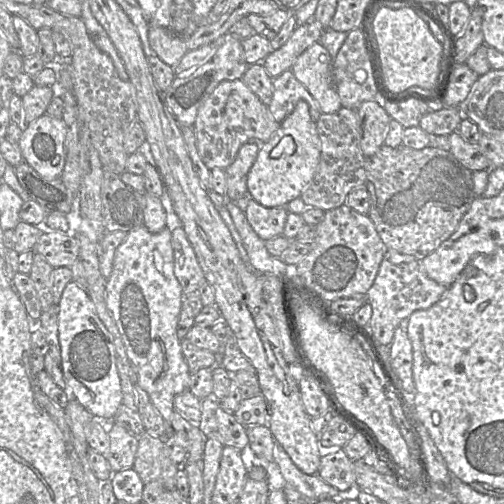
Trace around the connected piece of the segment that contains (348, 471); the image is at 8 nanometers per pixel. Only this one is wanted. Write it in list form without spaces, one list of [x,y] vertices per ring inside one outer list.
[[[320,447],[320,454],[322,457],[317,476],[341,493],[354,491],[356,488],[354,462],[343,450]]]

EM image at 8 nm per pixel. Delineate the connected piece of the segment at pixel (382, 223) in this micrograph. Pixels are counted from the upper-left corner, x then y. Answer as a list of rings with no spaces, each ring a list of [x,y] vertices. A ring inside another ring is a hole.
[[[383,145],[376,154],[366,158],[365,170],[365,187],[371,196],[371,207],[367,216],[389,250],[412,256],[418,261],[435,251],[457,230],[477,197],[473,189],[473,171],[465,168],[450,151],[432,146],[412,149],[404,145]]]

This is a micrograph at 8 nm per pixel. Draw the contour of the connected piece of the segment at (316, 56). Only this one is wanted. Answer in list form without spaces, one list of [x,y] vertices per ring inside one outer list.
[[[317,42],[302,52],[290,69],[317,101],[322,114],[335,113],[342,108],[333,83],[332,62],[328,50]]]

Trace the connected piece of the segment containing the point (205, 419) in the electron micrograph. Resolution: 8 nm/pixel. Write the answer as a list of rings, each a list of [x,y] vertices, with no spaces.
[[[213,397],[201,401],[201,419],[199,426],[206,438],[212,438],[224,447],[244,451],[248,447],[247,428],[219,406]]]

